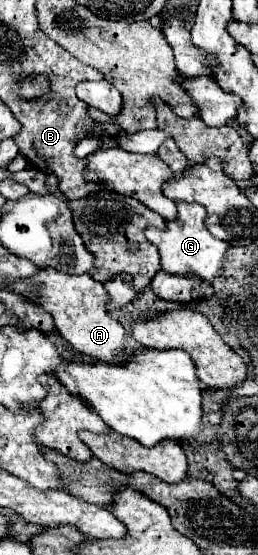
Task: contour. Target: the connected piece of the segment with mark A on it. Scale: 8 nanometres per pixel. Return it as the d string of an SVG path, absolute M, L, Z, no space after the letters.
M39 269L27 285L41 285L41 295L35 299L55 319L55 327L63 339L67 339L79 353L103 363L121 363L129 357L125 349L125 327L115 321L107 311L109 293L103 283L89 275L67 275L57 269Z

